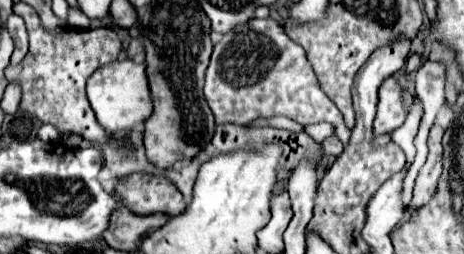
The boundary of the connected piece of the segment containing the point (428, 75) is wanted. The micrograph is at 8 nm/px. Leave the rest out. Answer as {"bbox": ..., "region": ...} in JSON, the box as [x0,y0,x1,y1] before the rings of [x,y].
{"bbox":[402,61,444,207],"region":[[[424,61],[424,65],[416,73],[416,93],[418,93],[418,99],[422,101],[422,105],[424,105],[424,117],[422,117],[422,123],[420,123],[420,131],[414,139],[416,159],[410,166],[403,184],[405,187],[402,192],[402,200],[405,207],[412,199],[413,187],[411,186],[414,186],[420,167],[424,165],[426,155],[428,155],[428,147],[426,147],[428,131],[434,125],[436,113],[444,105],[444,71],[442,71],[442,63]]]}

